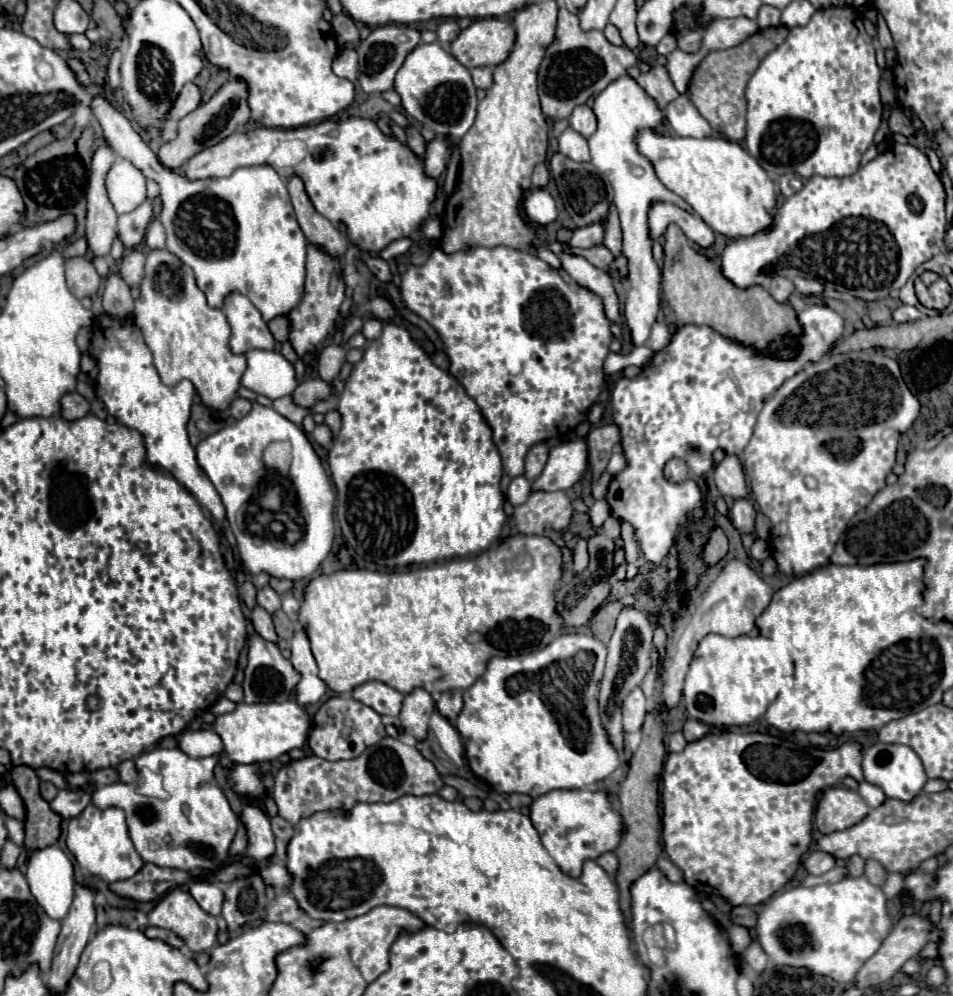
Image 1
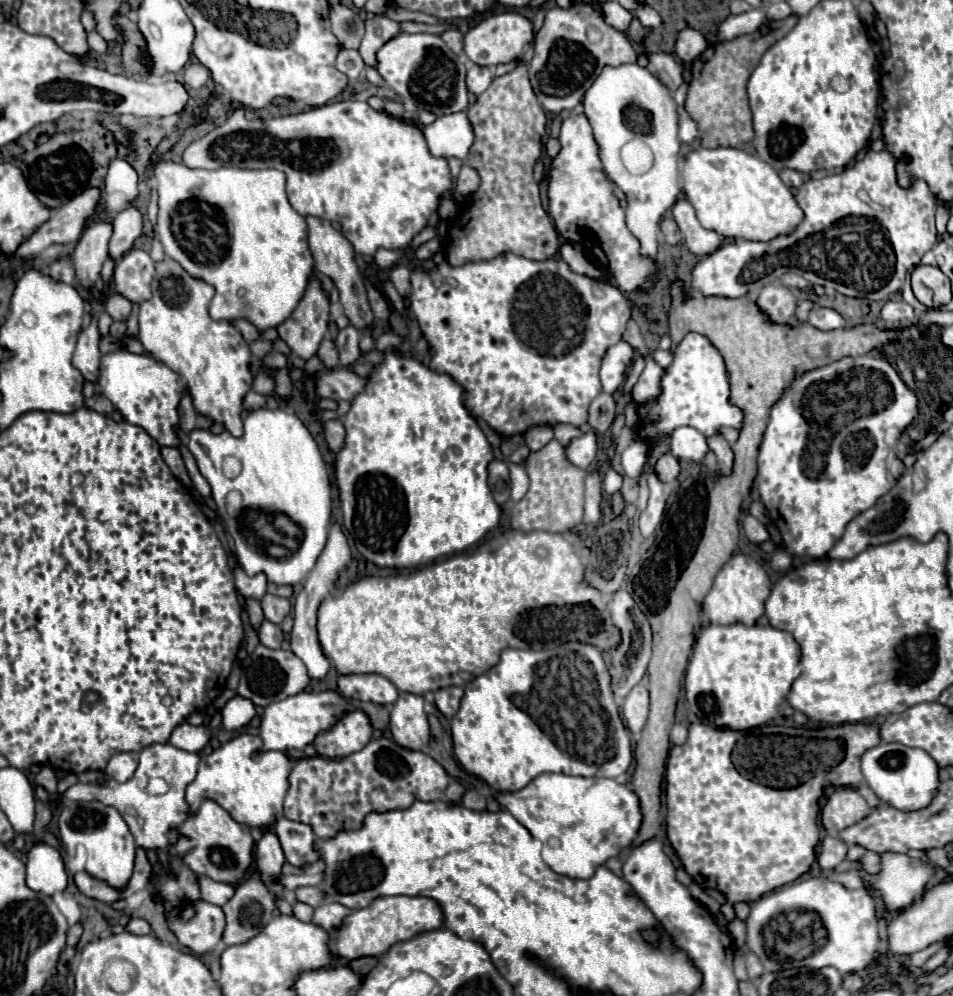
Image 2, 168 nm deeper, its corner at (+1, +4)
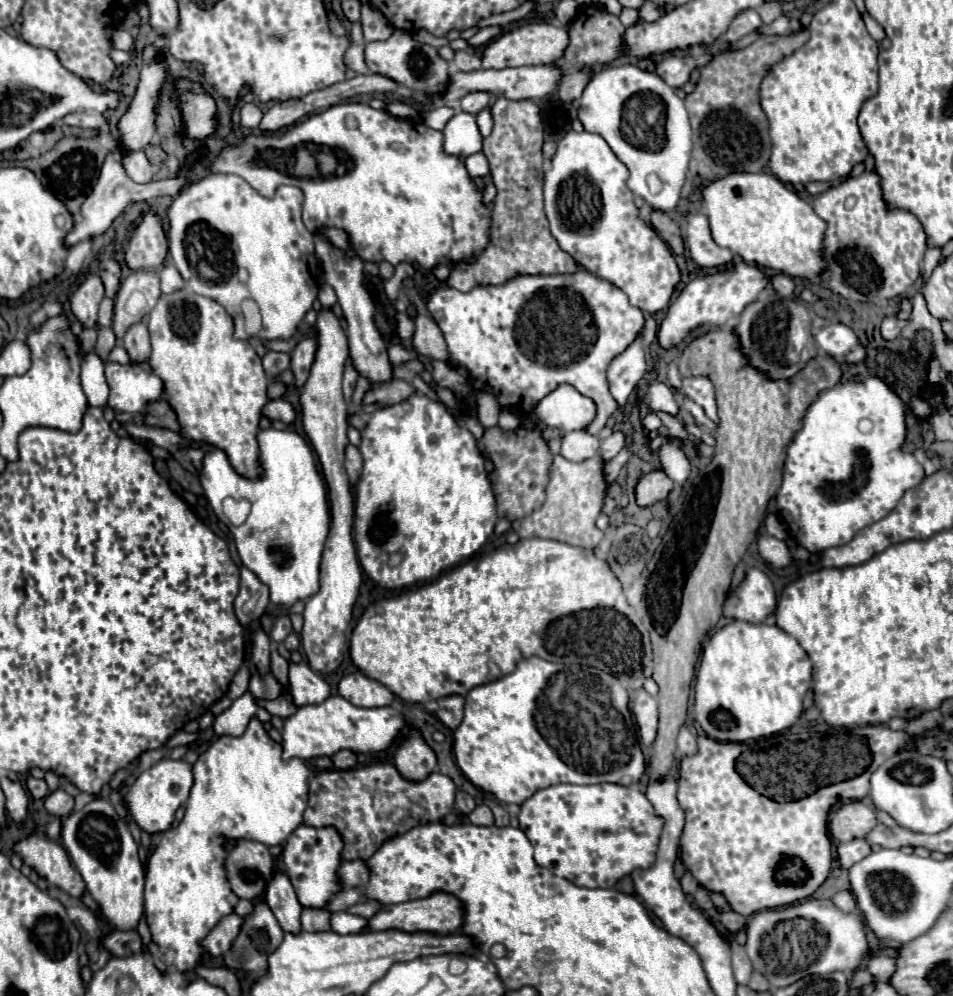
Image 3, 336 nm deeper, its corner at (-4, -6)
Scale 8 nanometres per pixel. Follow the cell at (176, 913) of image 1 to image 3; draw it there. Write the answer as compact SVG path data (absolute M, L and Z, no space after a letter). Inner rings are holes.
M228 914L224 916L212 930L206 938L200 940L200 946L204 948L204 952L212 958L218 958L222 956L224 952L230 950L234 938L238 936L240 932L240 924L242 924L242 918L238 914Z

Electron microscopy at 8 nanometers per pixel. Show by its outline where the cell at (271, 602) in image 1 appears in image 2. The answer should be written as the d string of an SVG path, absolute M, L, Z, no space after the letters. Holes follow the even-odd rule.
M265 594L261 598L261 608L265 612L265 620L269 620L273 624L281 624L283 618L291 612L291 602L287 598L281 598L281 596Z

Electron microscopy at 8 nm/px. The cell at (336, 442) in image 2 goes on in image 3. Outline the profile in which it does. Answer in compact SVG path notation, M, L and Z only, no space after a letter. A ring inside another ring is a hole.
M348 444L346 446L346 460L344 460L344 468L346 468L346 474L350 478L352 484L356 484L356 480L360 478L360 470L362 470L362 454L356 446Z

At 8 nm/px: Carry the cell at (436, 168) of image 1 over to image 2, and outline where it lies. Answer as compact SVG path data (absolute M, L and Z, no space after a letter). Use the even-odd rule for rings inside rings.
M455 112L447 116L439 116L433 124L423 126L425 140L429 144L429 152L433 156L443 158L461 158L469 156L469 148L473 144L473 126L467 118L467 112Z

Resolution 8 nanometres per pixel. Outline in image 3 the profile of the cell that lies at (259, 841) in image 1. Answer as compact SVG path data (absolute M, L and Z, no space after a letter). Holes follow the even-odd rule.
M278 872L272 876L272 880L266 886L264 898L284 932L300 932L302 906L296 898L294 886L286 874Z

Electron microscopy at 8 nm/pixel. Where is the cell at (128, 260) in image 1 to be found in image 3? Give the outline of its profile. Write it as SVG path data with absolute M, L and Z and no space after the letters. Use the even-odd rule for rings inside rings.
M130 270L122 278L120 290L114 298L114 324L112 324L118 340L132 324L142 322L144 316L150 314L160 294L162 294L160 278L152 270Z

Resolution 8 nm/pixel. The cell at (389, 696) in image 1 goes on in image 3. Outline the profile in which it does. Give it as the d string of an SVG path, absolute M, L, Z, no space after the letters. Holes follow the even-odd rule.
M362 672L344 676L338 684L338 692L342 698L346 698L354 706L362 706L362 708L392 706L392 702L394 702L394 694L384 684L366 678Z

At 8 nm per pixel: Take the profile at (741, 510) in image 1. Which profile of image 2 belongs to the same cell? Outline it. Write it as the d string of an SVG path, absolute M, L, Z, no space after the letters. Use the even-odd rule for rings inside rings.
M747 514L747 516L743 518L743 528L745 528L745 536L747 536L751 542L761 544L761 542L769 540L767 528L765 528L757 518L753 518L751 514Z

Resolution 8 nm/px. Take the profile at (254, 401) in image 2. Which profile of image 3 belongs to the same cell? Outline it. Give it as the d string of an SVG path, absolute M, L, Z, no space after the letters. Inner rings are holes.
M270 400L264 408L262 408L262 416L270 418L270 420L282 420L286 424L290 424L296 416L294 408L290 406L290 402L286 400Z

